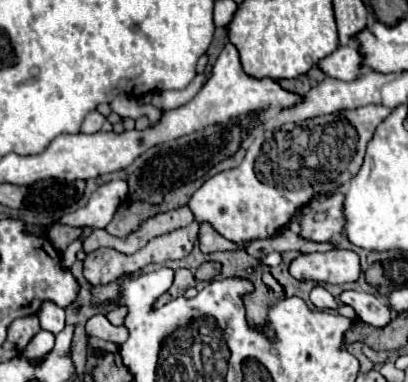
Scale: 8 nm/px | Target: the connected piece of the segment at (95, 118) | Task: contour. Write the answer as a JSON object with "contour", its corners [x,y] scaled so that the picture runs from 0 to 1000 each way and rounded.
{"contour":[[[228,291],[228,296],[218,296],[208,306],[208,317],[199,327],[199,348],[238,348],[238,343],[248,343],[248,327],[252,322],[257,322],[257,306],[248,296]]]}

